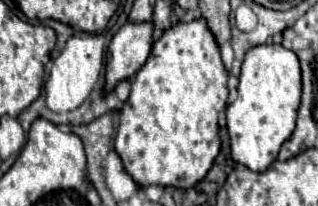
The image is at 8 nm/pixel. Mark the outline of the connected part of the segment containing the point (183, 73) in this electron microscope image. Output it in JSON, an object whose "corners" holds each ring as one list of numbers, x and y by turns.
{"corners":[[204,18,194,22,180,22,168,28,152,46,146,64,132,80,130,98,120,110,120,126,114,148,124,162,126,172,138,186,174,186,192,188,210,170,220,152,218,114,226,108,228,100,228,70,220,58,220,46,210,32]]}

